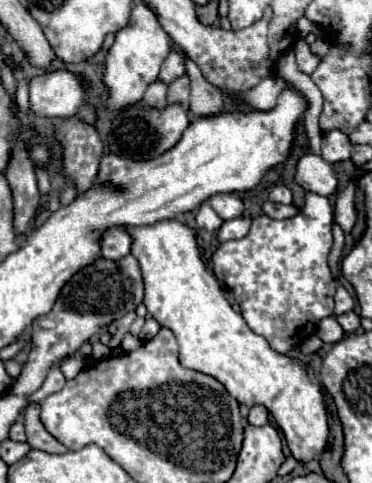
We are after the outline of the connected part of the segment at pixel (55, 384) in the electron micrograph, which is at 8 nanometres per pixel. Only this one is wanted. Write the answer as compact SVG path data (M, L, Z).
M55 366L55 368L51 368L51 370L49 370L49 374L47 374L47 378L45 378L43 386L41 386L35 394L31 394L29 402L41 402L43 398L47 398L49 394L53 394L53 392L61 390L63 386L65 386L65 376L63 376L63 372Z

